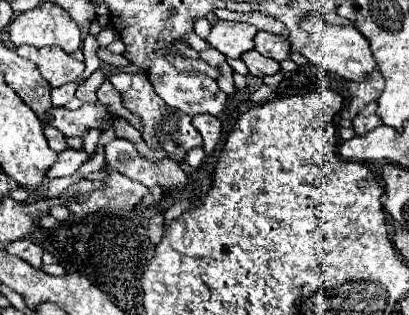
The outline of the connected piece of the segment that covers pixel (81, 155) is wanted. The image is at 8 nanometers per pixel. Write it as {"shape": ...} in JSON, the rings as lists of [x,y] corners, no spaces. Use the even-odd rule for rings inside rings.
{"shape":[[[65,149],[65,151],[59,153],[59,159],[57,159],[55,165],[47,171],[47,175],[49,175],[49,177],[69,177],[69,175],[73,175],[85,161],[87,161],[87,153],[85,153],[85,151]]]}

